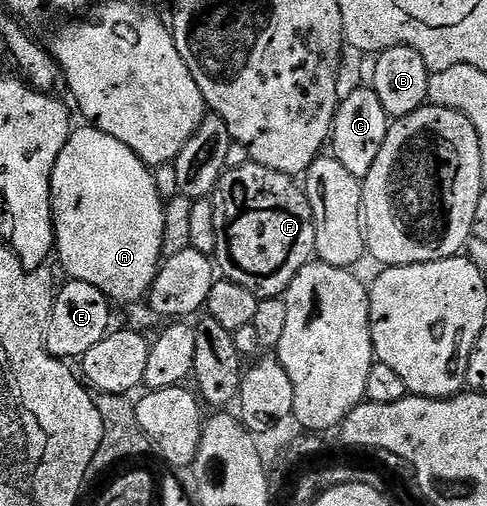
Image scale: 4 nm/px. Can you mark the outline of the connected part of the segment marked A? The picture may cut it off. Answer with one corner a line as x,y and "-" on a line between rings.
83,124
83,129
75,128
71,132
69,139
64,143
64,151
56,159
56,167
52,171
50,180
50,198
54,208
54,239
56,242
56,257
62,260
62,269
67,274
67,278
75,281
90,281
94,285
99,285
103,293
110,298
111,302
118,301
138,301
147,296
156,279
159,268
164,260
162,244
165,241
165,202
162,199
153,170
139,158
137,152
128,145
105,132
103,129
95,127
93,124

